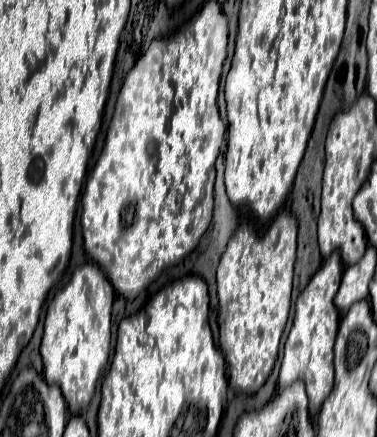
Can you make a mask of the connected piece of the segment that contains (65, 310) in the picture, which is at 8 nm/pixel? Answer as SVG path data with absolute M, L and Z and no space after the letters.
M86 263L72 273L70 283L54 295L48 305L42 335L42 363L44 379L48 385L58 385L68 411L72 415L84 413L102 369L110 355L110 311L114 301L114 289L102 269L94 263Z

